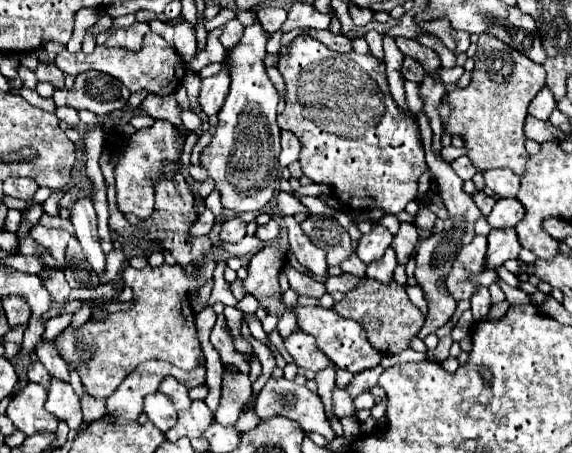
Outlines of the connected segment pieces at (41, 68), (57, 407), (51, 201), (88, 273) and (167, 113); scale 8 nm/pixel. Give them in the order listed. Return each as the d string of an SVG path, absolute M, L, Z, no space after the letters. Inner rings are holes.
M39 64L35 68L35 74L37 74L37 80L51 82L55 88L65 86L65 72L61 72L55 64Z
M51 380L49 398L45 402L45 408L49 414L53 414L59 422L67 422L71 430L77 430L83 422L81 414L81 402L71 386L65 386L65 382Z
M63 190L54 191L42 204L43 210L51 216L59 215L58 202L62 199L64 194L65 192Z
M71 238L67 244L63 272L71 288L97 288L99 276L89 266L85 254L81 254L81 246L77 238Z
M149 94L149 96L141 102L139 110L141 110L143 114L147 114L147 116L157 118L157 120L173 122L173 126L179 126L179 124L181 124L181 118L179 118L181 108L177 106L177 102L175 102L173 96L169 96L169 98L157 98L157 96Z

